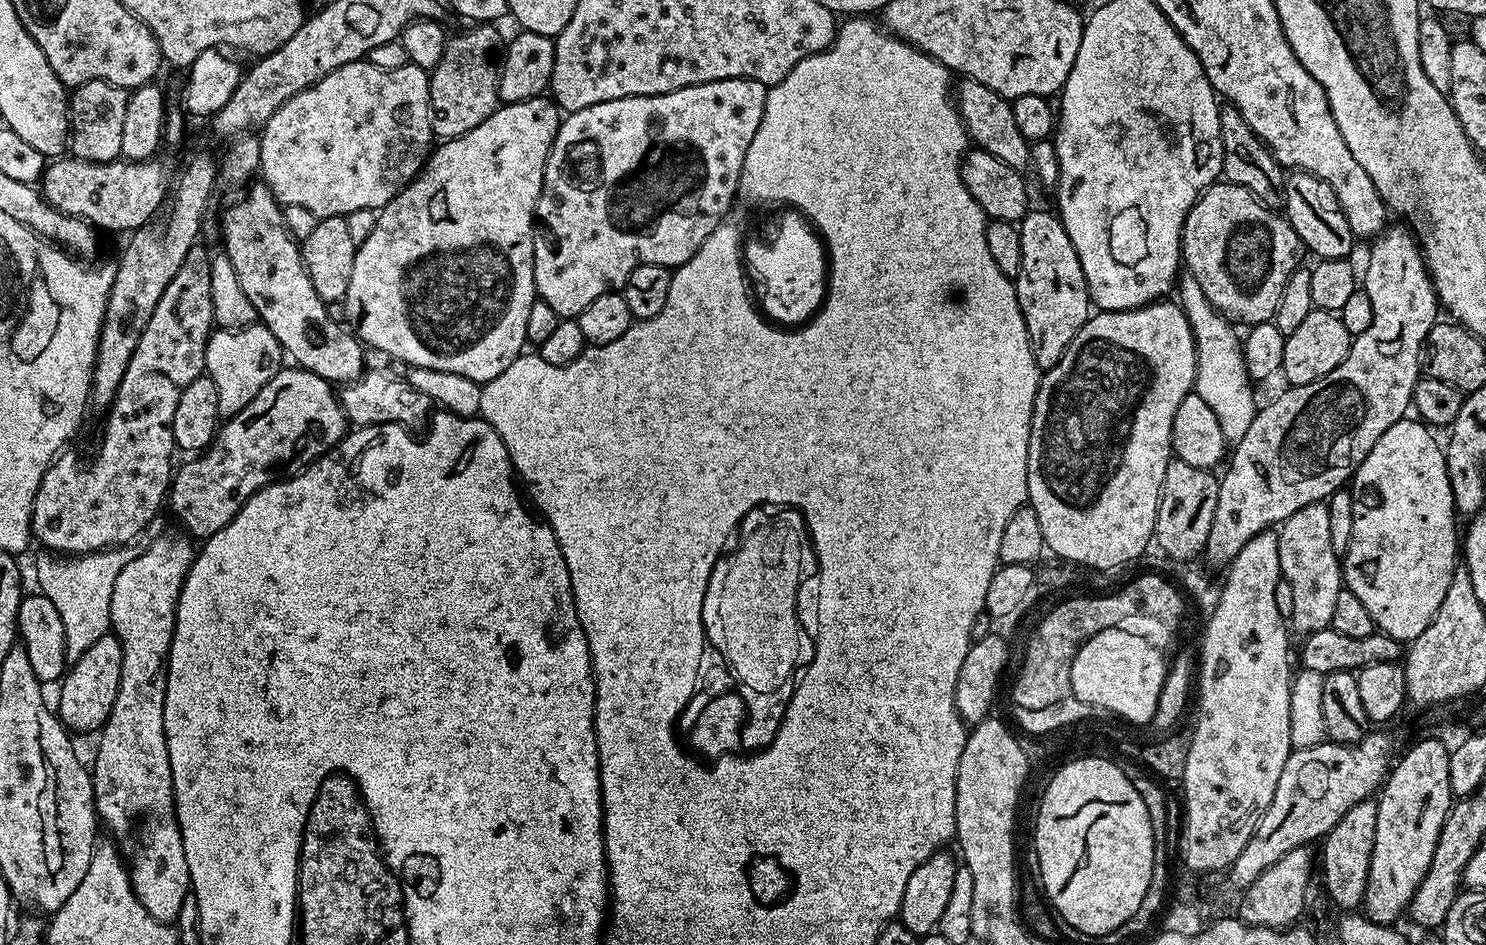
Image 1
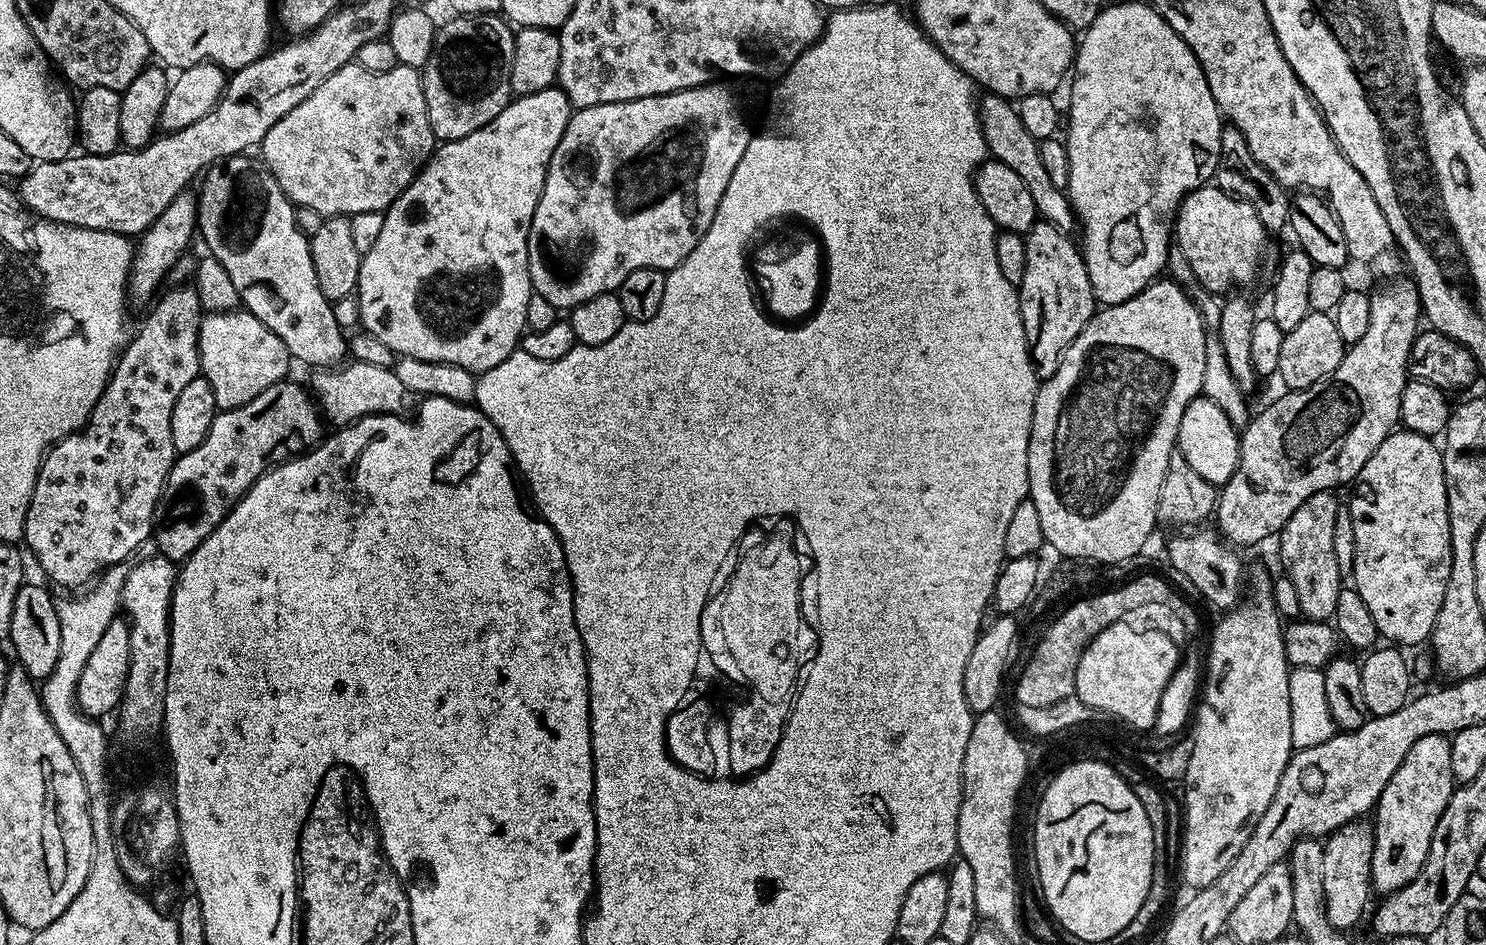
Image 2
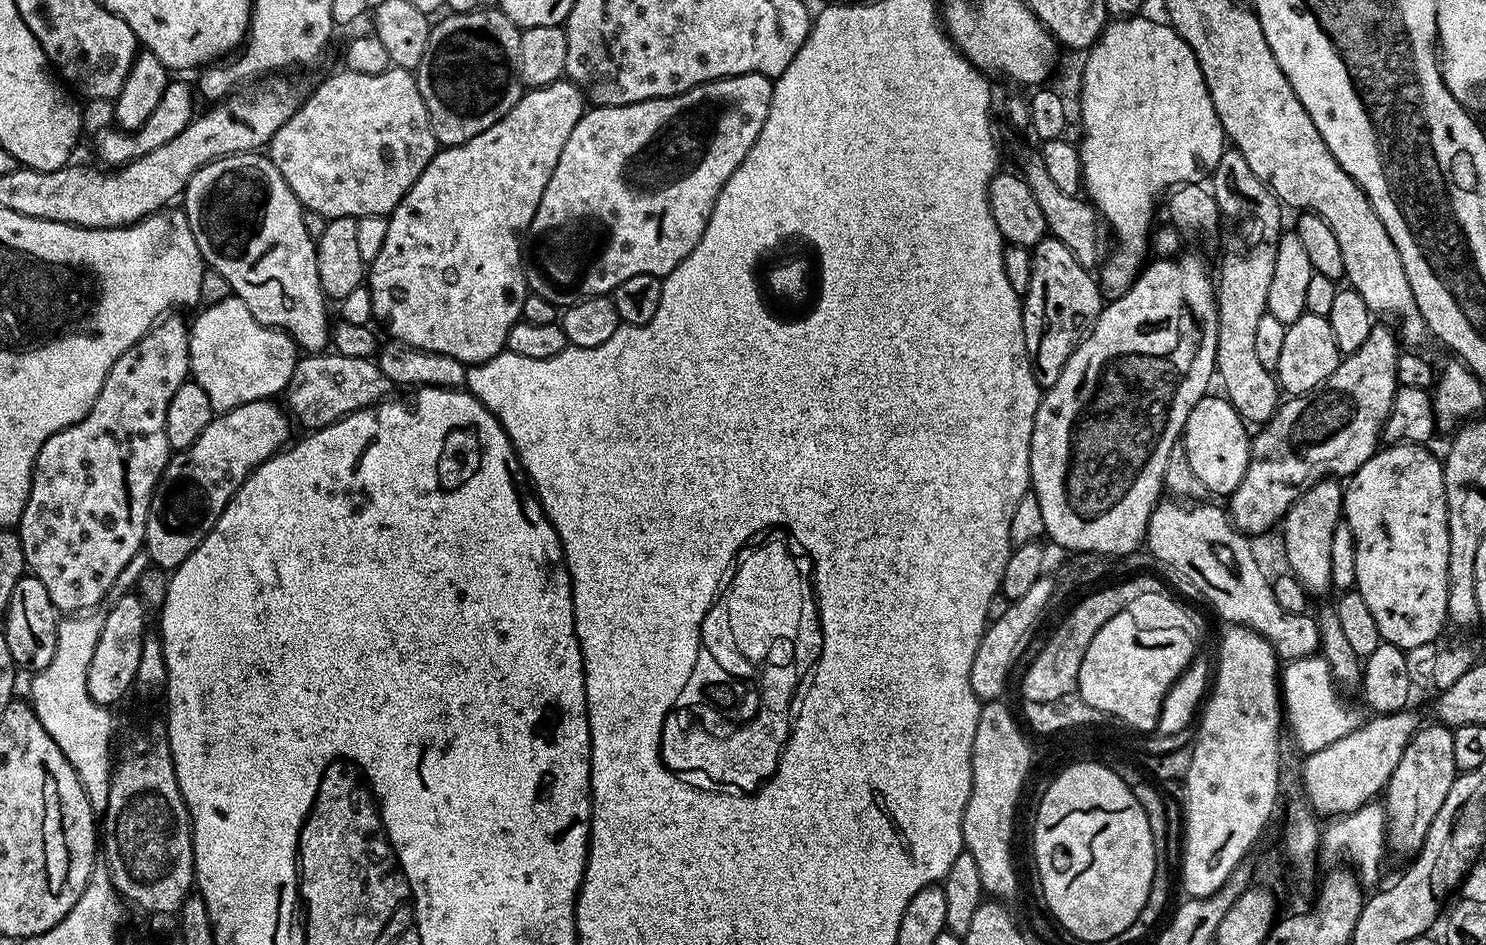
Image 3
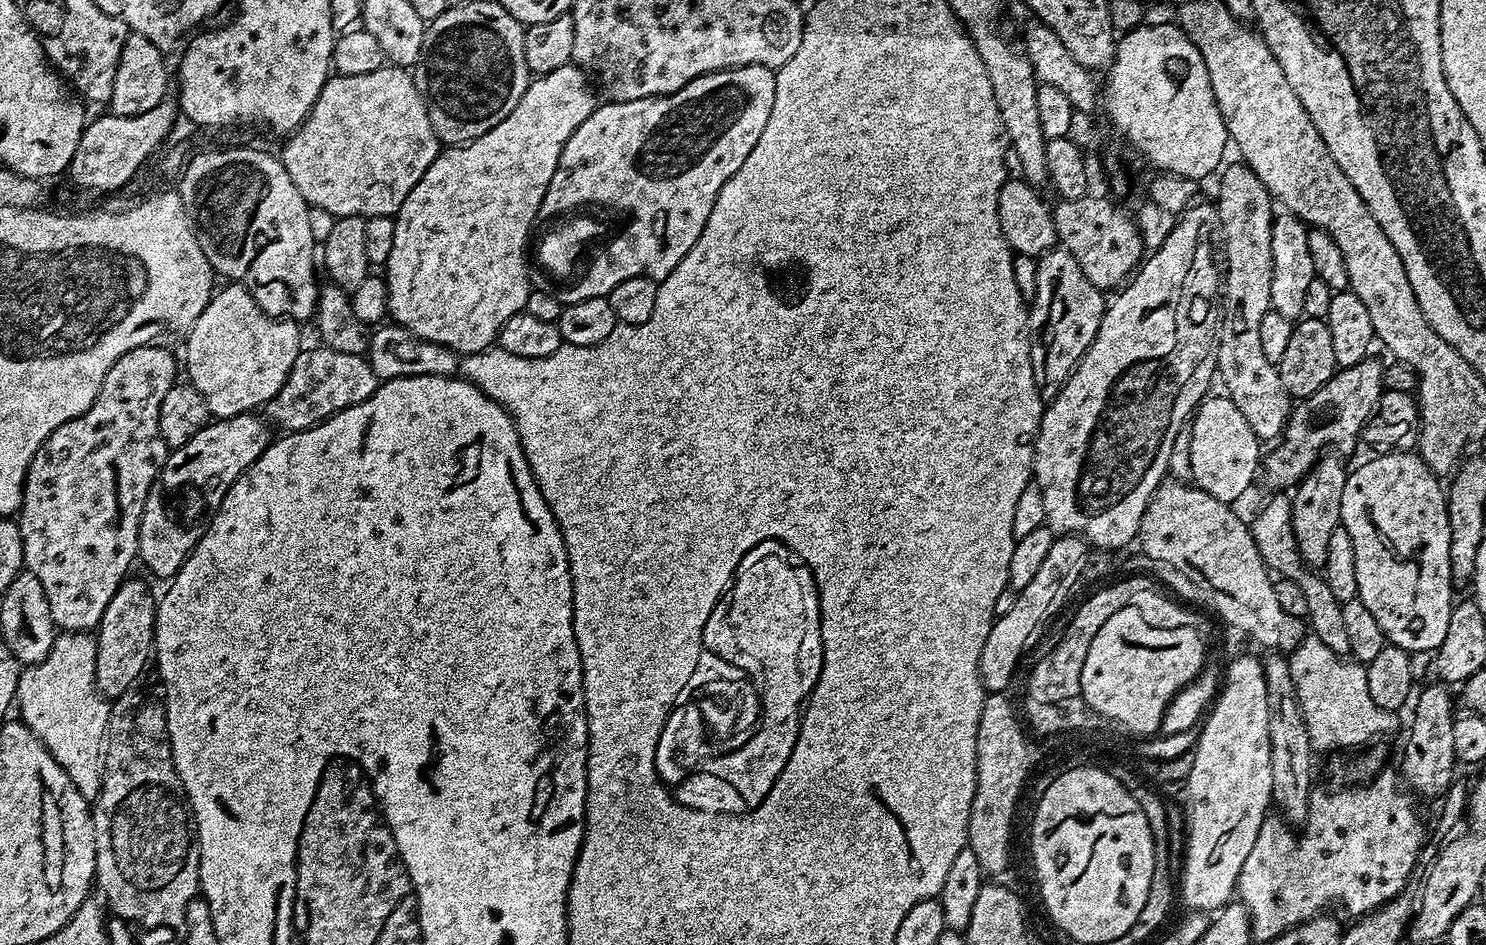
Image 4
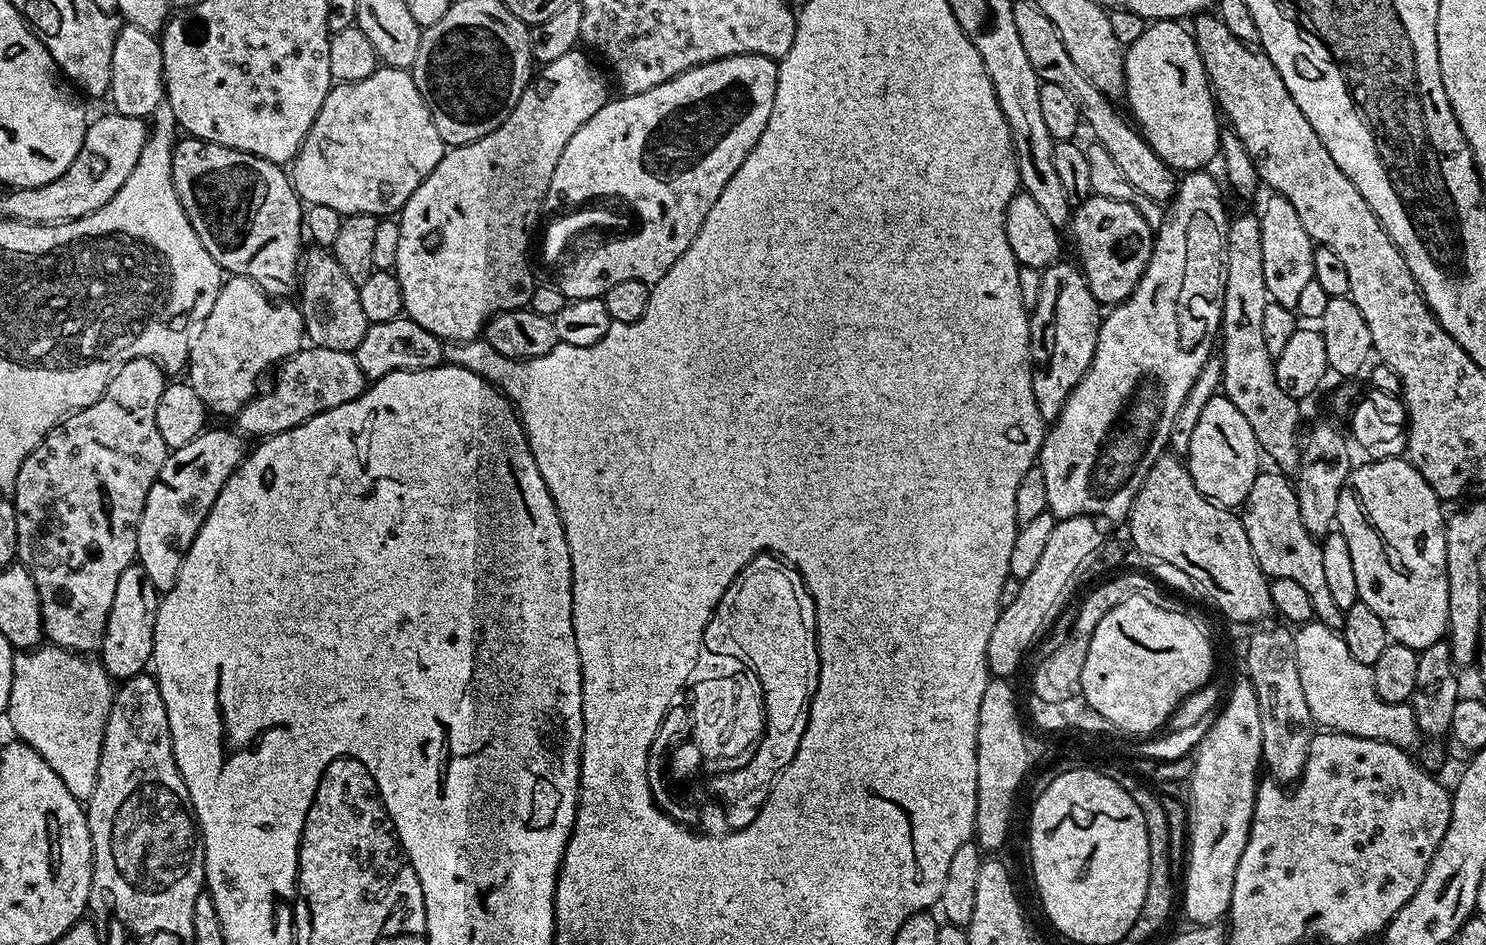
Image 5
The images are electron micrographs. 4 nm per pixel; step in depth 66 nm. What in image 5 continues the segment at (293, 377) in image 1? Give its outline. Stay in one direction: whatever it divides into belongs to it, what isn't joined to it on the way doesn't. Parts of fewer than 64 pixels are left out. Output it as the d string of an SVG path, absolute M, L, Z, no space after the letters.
M231 427L211 428L201 432L194 442L169 451L154 486L150 486L150 494L146 494L146 506L138 522L136 560L161 594L178 582L188 547L210 514L222 486L226 486L230 474L234 474L246 455L246 440L239 431Z

